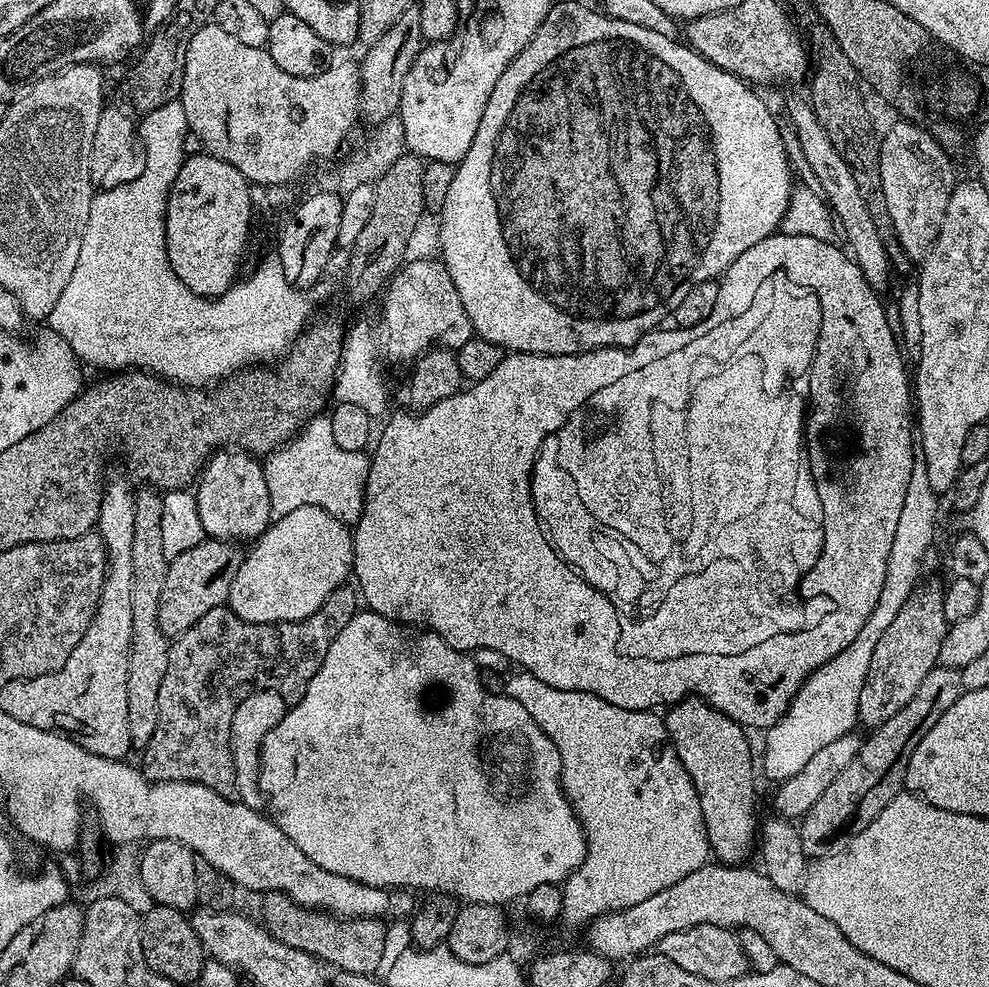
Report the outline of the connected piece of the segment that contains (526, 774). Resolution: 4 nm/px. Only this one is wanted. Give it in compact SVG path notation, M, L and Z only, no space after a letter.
M367 610L357 611L356 616L350 618L350 622L346 622L346 626L342 626L338 638L334 638L334 642L330 642L330 650L326 650L326 658L318 670L318 674L314 674L314 678L306 686L303 696L285 711L282 722L278 722L278 726L274 726L274 730L270 730L270 734L264 739L264 745L260 751L260 789L264 791L267 815L278 826L278 830L282 830L282 834L286 834L286 838L290 838L290 842L294 842L294 846L298 846L298 850L302 850L302 854L306 854L306 858L310 858L310 862L314 862L314 866L322 866L322 870L330 870L330 874L350 878L354 882L365 884L371 888L402 888L405 890L425 888L425 893L455 896L457 900L464 904L508 906L511 900L523 901L538 886L546 883L563 885L569 874L578 870L578 866L582 866L582 862L588 853L588 842L584 838L584 827L580 824L580 819L576 817L576 811L572 809L571 802L564 795L564 785L560 783L558 746L554 746L554 742L550 742L550 738L538 727L534 718L530 718L530 714L526 714L526 710L522 710L522 706L518 702L514 702L514 698L510 698L506 694L491 696L482 686L480 669L476 667L475 659L471 655L452 648L437 632L413 630L411 627L398 624L394 620L382 618L382 614Z

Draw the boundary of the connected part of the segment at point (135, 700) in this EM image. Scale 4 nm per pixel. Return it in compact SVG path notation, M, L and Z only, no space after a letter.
M144 486L135 493L134 499L134 546L130 546L130 599L134 630L130 642L130 658L128 659L128 677L126 678L126 714L130 722L130 738L132 747L143 750L154 734L154 726L158 724L158 686L162 686L162 678L166 674L168 661L169 637L162 634L158 626L158 602L162 598L162 585L166 583L166 570L169 559L162 550L162 506L161 497L153 489Z

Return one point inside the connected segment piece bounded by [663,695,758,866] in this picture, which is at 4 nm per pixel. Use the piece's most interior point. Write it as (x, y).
(713, 749)

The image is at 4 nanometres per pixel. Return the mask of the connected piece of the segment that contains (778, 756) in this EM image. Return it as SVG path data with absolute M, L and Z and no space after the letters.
M913 455L893 546L890 547L889 561L886 562L885 582L869 620L862 626L862 630L858 630L854 642L850 642L846 650L834 654L830 662L806 677L791 704L784 709L784 715L763 733L764 768L772 782L790 778L790 774L798 774L798 770L806 766L806 761L817 750L834 742L834 738L842 738L857 725L858 694L862 694L866 670L870 670L870 658L874 658L874 646L878 646L882 630L886 630L886 626L894 622L898 610L902 610L902 602L906 602L906 598L921 579L920 567L924 564L924 555L936 536L936 515L940 512L940 504L936 500L939 500L937 493L933 492L929 479L926 478L924 457Z

